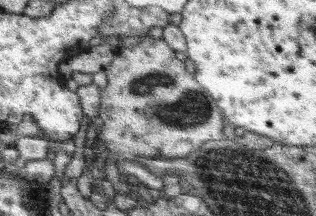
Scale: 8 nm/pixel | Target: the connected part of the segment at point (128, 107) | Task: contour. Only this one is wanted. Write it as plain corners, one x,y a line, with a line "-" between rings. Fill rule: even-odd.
150,36
131,41
121,47
116,57
103,71
107,75
107,85
101,88
100,105
97,115
102,119
102,129
98,138
113,154
136,160
137,157
188,157
208,140
223,137
224,115
219,106
210,101
209,93
194,81
192,73
186,71
184,63
175,56
172,49
161,38

